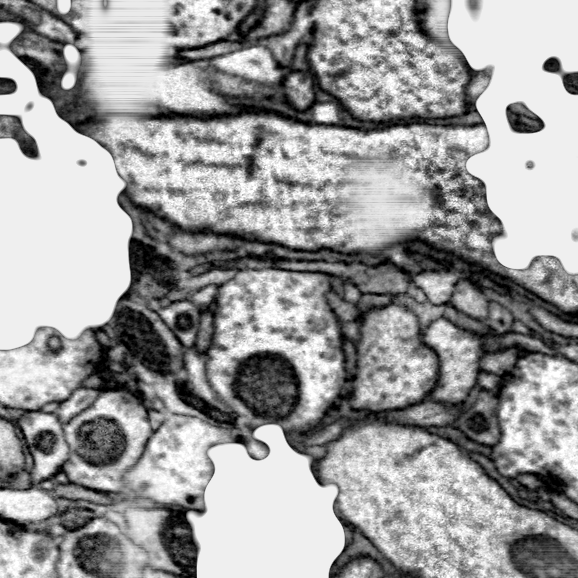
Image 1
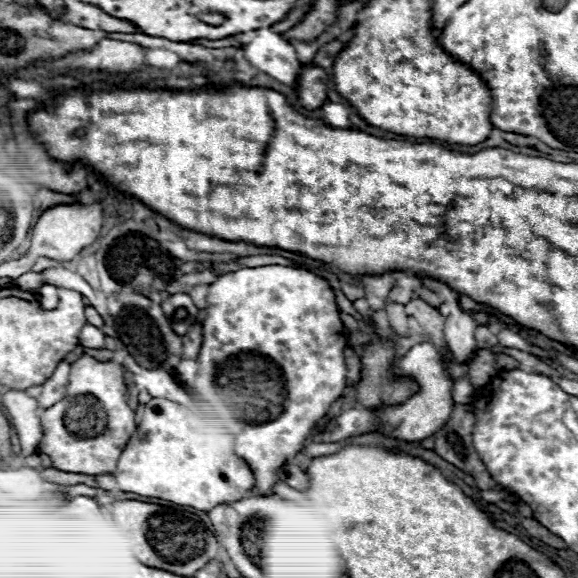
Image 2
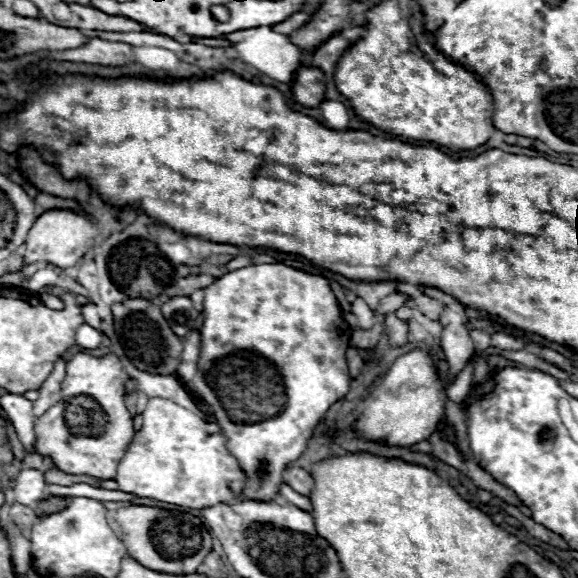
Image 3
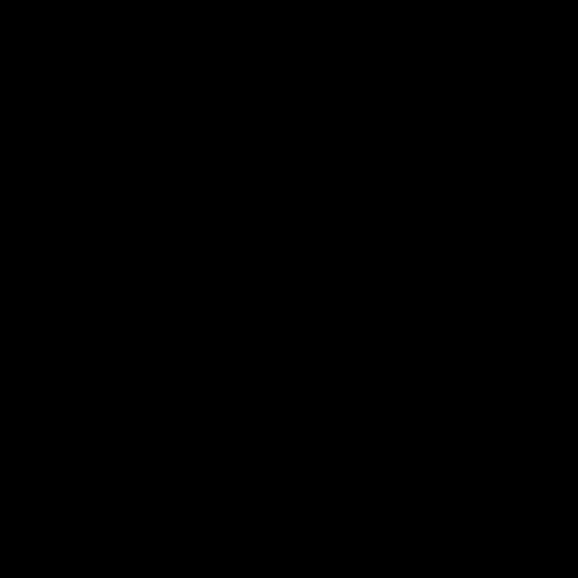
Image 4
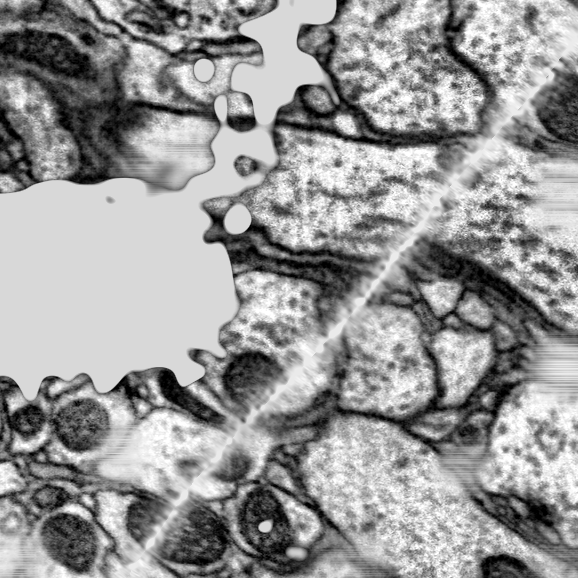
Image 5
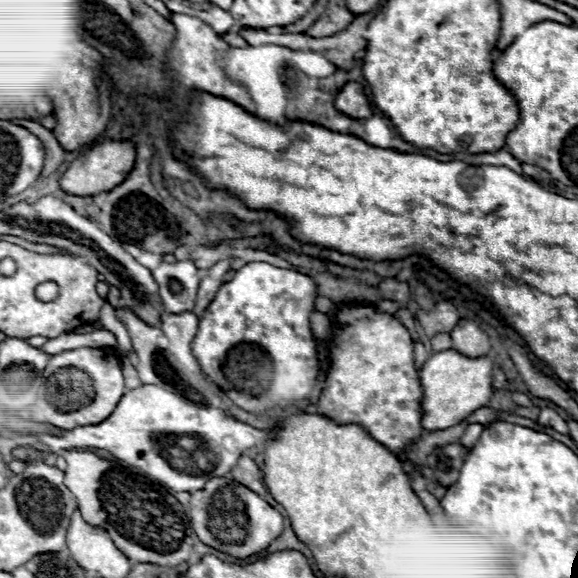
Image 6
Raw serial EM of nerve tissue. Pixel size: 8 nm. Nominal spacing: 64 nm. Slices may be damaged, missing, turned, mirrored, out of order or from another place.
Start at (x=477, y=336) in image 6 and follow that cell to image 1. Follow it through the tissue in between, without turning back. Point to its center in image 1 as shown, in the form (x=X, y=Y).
(x=468, y=300)

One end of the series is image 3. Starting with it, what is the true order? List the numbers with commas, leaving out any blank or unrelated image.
3, 2, 1, 5, 6

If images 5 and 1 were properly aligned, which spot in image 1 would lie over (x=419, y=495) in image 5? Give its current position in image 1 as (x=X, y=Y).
(x=437, y=486)

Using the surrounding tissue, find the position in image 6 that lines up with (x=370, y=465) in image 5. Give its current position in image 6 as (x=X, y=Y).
(x=339, y=479)

